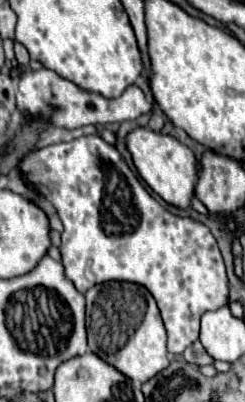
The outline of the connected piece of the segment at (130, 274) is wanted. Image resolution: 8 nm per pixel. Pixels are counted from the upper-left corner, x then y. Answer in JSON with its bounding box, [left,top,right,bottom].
[19,135,229,353]

